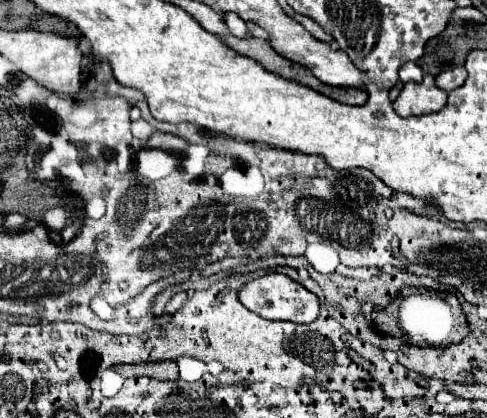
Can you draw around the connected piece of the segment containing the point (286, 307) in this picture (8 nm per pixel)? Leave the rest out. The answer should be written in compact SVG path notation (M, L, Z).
M276 272L248 282L240 290L240 302L248 310L256 312L258 316L262 316L266 320L288 320L294 324L310 324L320 316L320 298L316 294L312 294L310 290L306 290L296 280L292 280L284 274L276 274Z

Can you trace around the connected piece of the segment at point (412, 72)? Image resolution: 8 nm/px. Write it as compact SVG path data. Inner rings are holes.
M413 61L405 63L399 71L399 80L402 81L402 83L409 81L421 82L422 78L422 69Z

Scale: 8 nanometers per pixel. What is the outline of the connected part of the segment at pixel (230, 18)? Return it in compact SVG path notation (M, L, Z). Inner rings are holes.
M224 12L222 16L224 16L224 22L226 22L226 26L228 26L228 30L230 30L232 36L246 36L246 32L248 32L246 22L238 14Z

